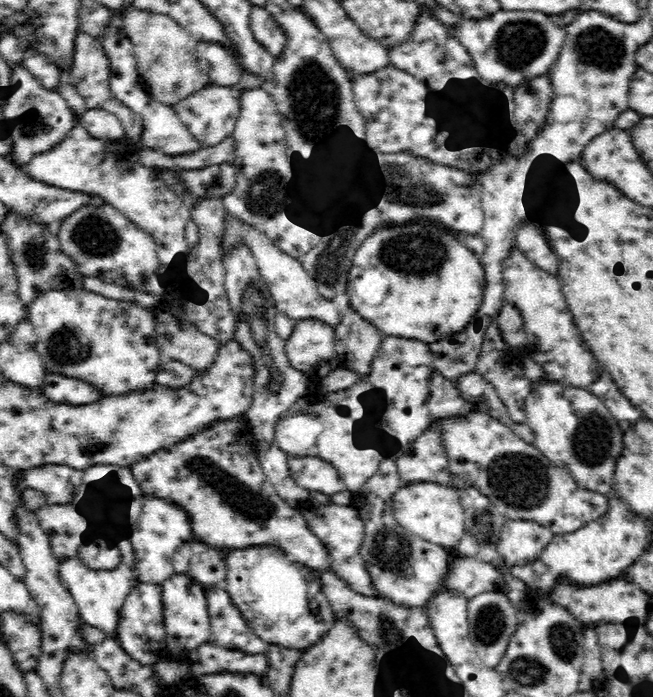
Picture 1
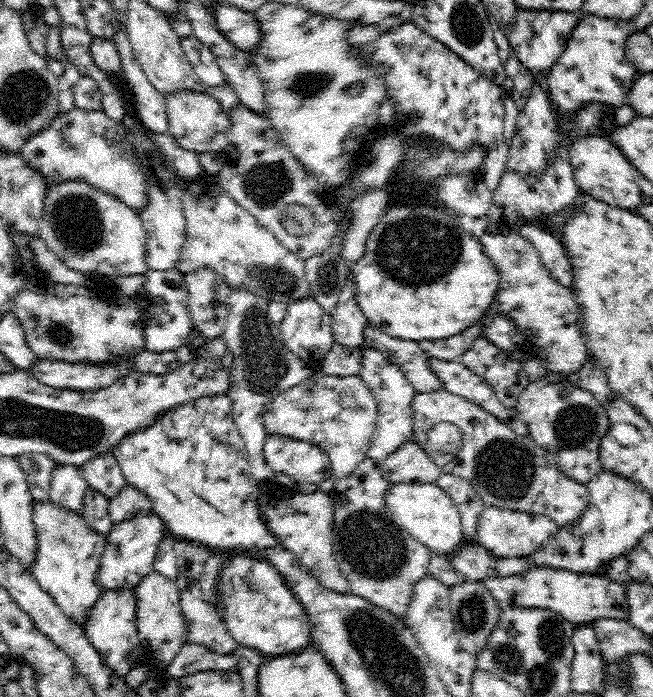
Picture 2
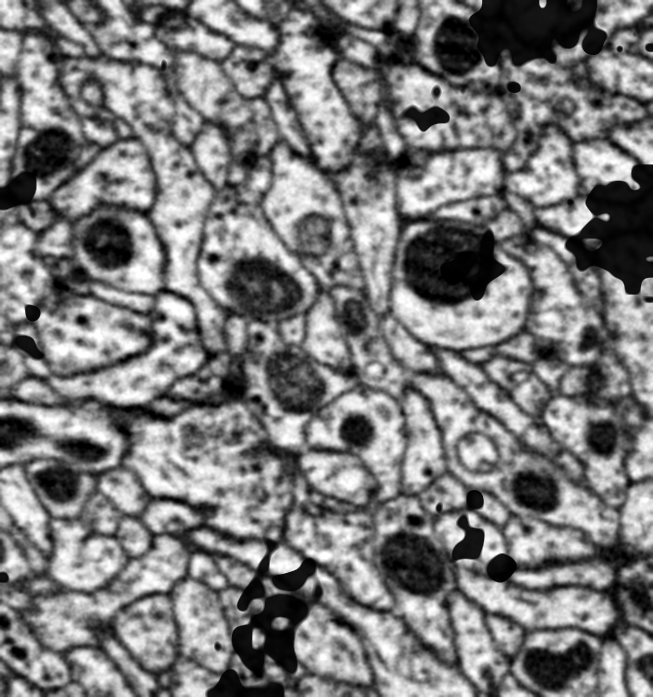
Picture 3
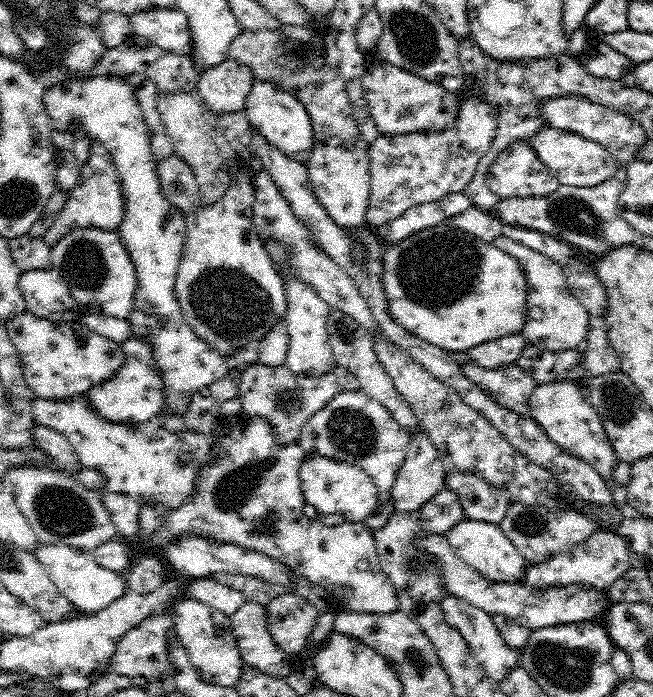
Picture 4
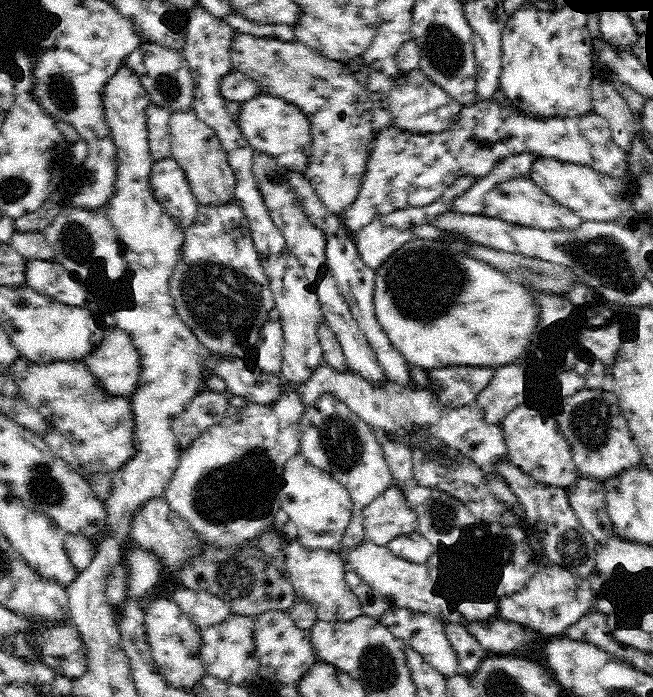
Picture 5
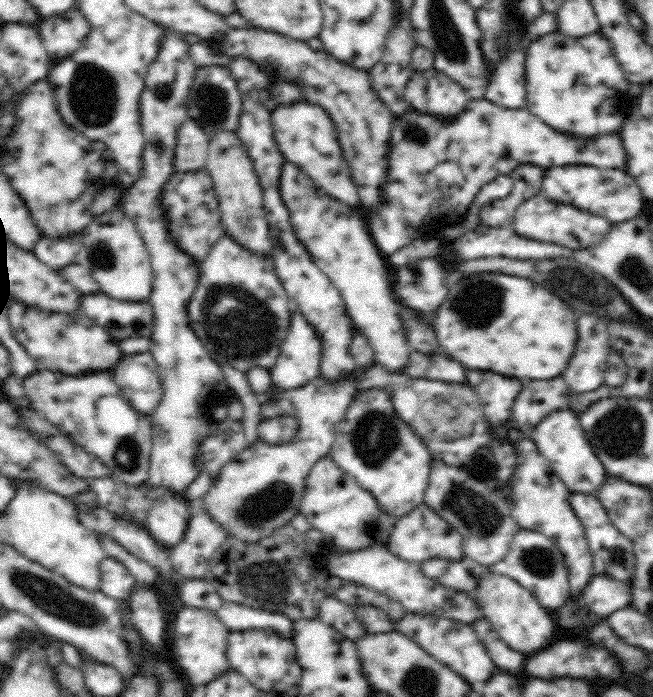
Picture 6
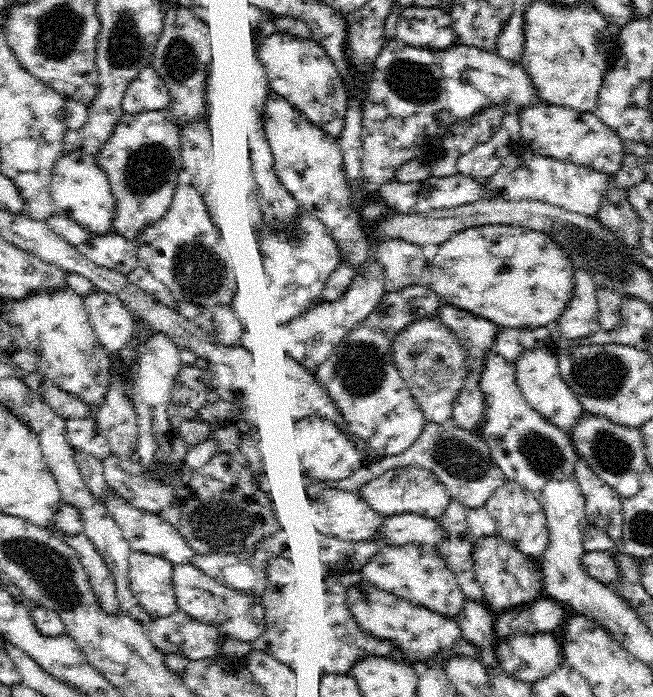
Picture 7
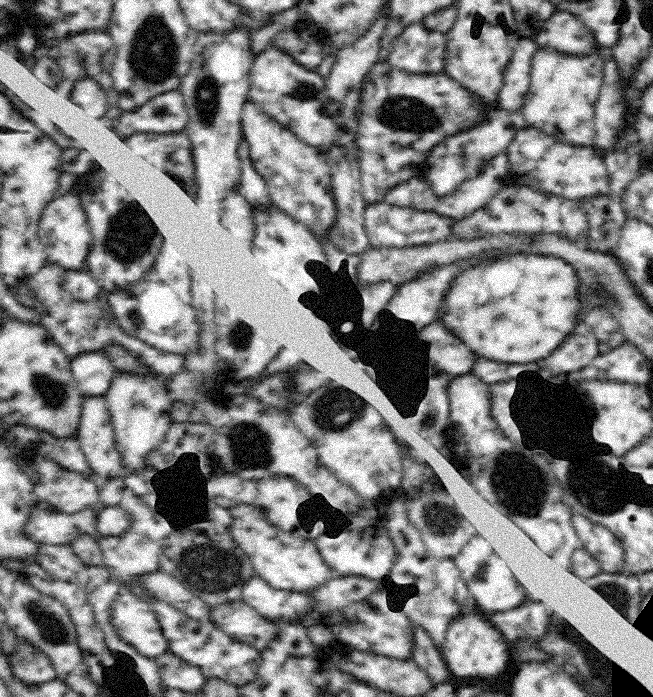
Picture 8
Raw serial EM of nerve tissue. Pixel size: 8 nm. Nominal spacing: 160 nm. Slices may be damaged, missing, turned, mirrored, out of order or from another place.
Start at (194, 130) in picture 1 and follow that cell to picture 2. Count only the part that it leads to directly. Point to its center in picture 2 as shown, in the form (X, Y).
(191, 116)

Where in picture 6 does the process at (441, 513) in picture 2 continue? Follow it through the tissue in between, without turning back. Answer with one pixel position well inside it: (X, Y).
(526, 627)

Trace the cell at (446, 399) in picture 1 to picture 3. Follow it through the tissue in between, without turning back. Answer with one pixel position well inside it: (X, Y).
(414, 356)

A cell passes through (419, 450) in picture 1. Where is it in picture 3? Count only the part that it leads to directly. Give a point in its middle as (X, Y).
(447, 494)

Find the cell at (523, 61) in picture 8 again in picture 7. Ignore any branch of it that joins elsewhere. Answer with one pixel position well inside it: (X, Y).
(510, 47)

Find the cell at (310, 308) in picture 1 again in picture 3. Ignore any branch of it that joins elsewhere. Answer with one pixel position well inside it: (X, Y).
(243, 266)

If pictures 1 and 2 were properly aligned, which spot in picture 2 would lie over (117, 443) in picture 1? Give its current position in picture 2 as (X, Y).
(114, 431)

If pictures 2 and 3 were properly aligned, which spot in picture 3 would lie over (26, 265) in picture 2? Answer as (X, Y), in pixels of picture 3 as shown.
(58, 282)

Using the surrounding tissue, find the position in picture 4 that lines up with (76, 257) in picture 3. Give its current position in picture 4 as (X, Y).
(57, 287)

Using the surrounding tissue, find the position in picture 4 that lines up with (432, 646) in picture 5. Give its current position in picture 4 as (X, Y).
(474, 633)

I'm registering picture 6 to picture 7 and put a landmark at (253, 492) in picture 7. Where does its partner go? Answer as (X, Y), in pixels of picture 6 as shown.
(299, 548)

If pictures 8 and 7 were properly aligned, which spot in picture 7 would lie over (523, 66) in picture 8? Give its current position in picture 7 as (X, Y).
(525, 38)

